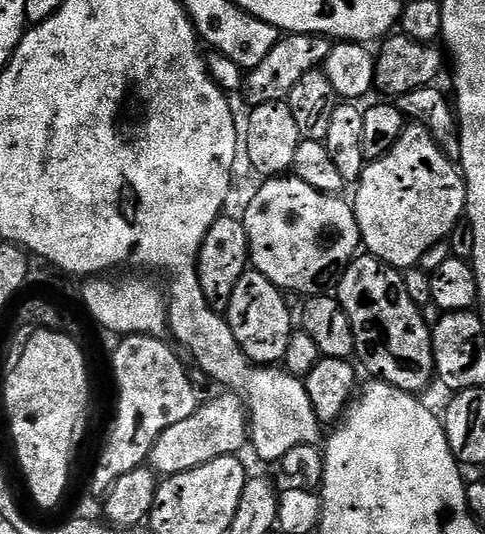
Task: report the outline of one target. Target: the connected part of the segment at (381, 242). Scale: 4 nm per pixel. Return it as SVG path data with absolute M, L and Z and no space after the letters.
M418 123L406 124L403 135L399 135L399 143L395 143L383 159L366 164L361 178L355 182L355 189L357 194L351 197L351 204L359 223L362 246L380 261L402 271L414 268L421 256L446 240L457 220L466 216L465 178L460 168L441 150L424 125Z

